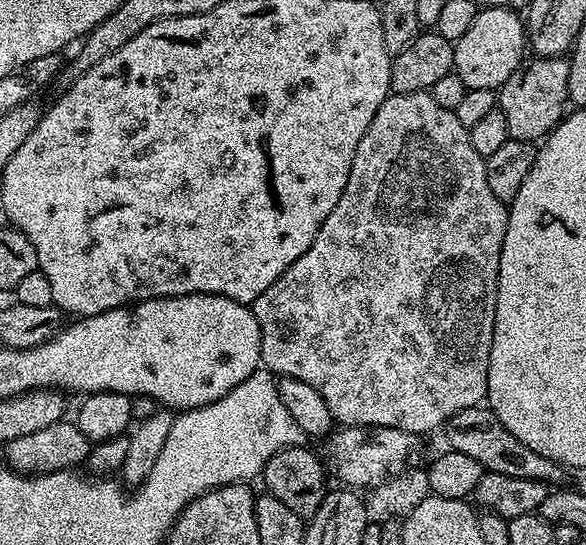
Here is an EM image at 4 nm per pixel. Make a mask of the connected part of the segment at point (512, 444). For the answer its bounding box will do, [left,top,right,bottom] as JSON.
[446,404,565,484]

